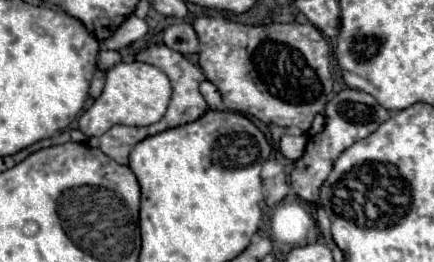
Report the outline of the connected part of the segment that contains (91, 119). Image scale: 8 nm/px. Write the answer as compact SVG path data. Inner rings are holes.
M116 63L106 71L106 85L102 95L82 113L78 119L78 129L86 135L104 135L114 125L152 125L162 119L170 99L170 81L154 65L148 63Z

